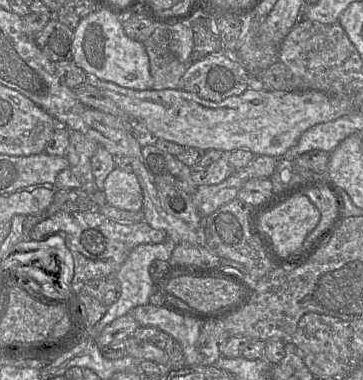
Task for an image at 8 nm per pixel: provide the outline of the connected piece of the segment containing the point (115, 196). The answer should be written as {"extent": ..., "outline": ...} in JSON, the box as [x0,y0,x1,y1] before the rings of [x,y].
{"extent":[103,167,142,211],"outline":[[[116,167],[105,179],[103,188],[109,205],[127,211],[142,210],[142,188],[133,171]]]}

